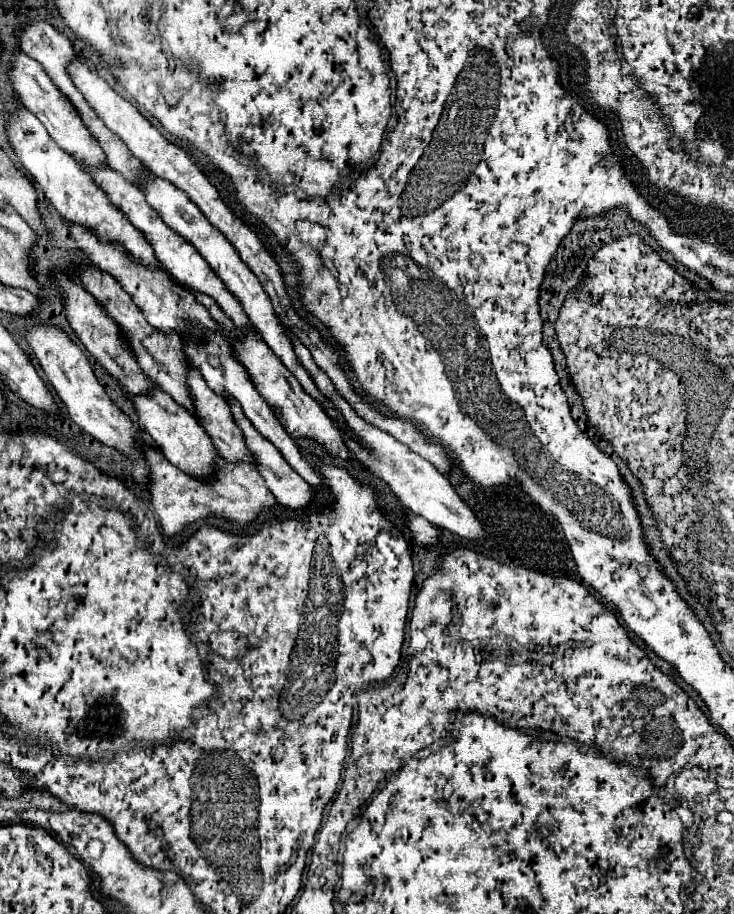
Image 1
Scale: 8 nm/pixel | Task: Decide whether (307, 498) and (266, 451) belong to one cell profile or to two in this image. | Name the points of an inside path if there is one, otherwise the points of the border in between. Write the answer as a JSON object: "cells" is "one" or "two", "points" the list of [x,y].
{"cells":"one","points":[[287,477]]}

